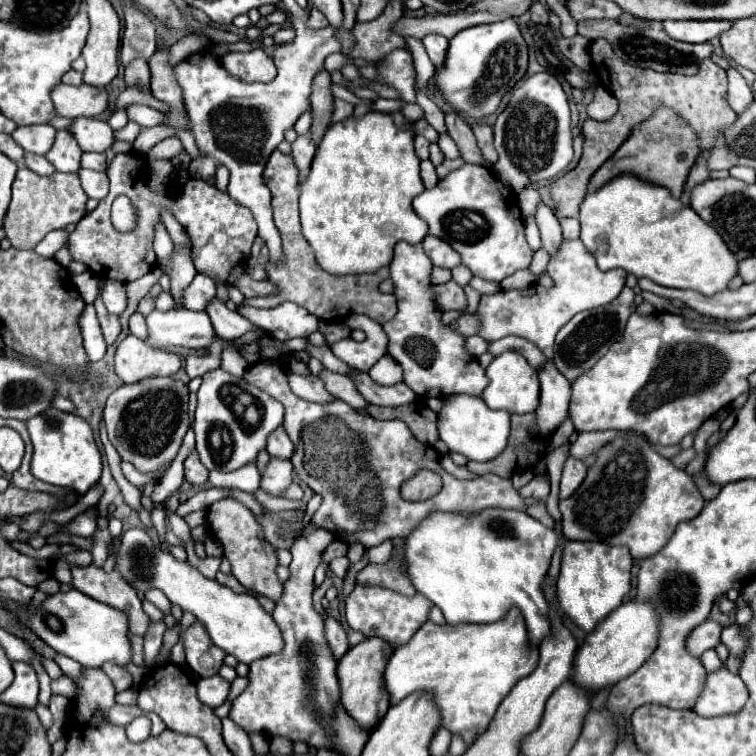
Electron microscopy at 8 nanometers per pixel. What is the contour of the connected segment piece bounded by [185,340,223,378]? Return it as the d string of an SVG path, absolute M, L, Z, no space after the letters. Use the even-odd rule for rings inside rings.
M213 342L209 346L209 354L207 356L187 356L185 358L185 370L189 374L189 378L197 378L197 376L203 376L209 368L217 368L219 362L221 362L221 342Z

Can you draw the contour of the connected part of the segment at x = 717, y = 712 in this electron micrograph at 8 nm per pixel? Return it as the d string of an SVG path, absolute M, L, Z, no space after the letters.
M725 666L709 672L705 686L693 706L699 716L721 716L741 710L747 702L747 688L743 680Z

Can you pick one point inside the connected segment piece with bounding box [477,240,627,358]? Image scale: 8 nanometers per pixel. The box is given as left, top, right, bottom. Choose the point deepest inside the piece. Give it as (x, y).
(536, 313)

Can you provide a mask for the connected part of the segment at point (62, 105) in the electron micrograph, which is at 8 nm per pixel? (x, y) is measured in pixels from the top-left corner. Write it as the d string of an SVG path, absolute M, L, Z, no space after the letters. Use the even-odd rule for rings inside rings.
M57 84L51 90L51 100L57 116L79 118L79 116L99 116L107 108L107 92L89 84L69 86Z

